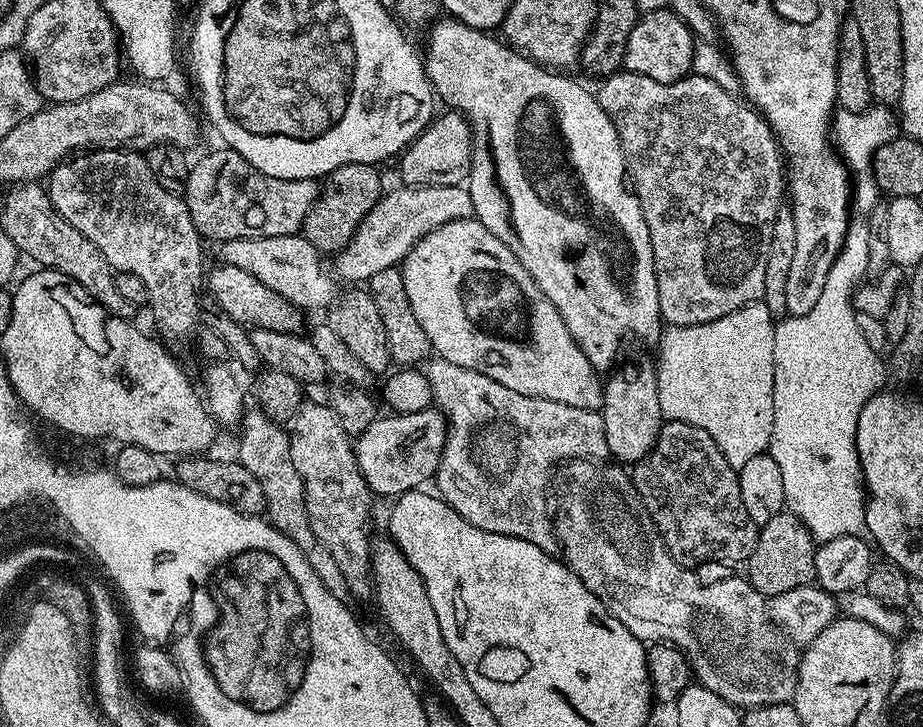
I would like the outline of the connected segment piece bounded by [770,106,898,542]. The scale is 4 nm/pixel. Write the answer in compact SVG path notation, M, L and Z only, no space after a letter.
M873 106L865 112L840 108L831 117L831 143L849 173L854 174L854 199L850 208L855 215L849 219L844 244L826 274L826 286L822 286L822 295L818 297L814 310L805 316L788 316L788 324L777 323L774 334L774 426L770 454L774 462L778 462L778 470L782 470L782 490L787 511L793 512L808 527L809 534L817 542L843 536L864 536L866 532L866 489L856 449L858 414L862 414L862 406L866 406L868 399L885 387L886 364L880 361L881 353L870 350L866 338L862 338L852 297L854 289L867 277L868 216L882 200L880 187L874 178L874 154L886 146L886 142L896 139L897 135L898 116L888 106Z

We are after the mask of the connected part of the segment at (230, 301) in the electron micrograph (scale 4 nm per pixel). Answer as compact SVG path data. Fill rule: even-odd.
M223 262L217 263L217 265L213 272L211 269L207 273L207 295L214 302L218 302L218 306L222 306L222 310L226 310L226 314L230 314L230 318L234 318L234 322L244 325L249 330L265 328L279 332L299 333L303 329L300 327L304 324L305 313L286 298L282 298L282 294L278 294L274 290L270 290L270 286L258 282L258 278L254 278L254 274L246 274L246 270L238 270L238 266Z

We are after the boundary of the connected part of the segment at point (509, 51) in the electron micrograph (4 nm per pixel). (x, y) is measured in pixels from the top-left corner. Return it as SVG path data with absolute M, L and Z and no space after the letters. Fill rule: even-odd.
M440 18L431 25L432 33L428 36L428 52L423 53L424 71L428 73L428 81L432 83L432 91L437 97L440 96L445 100L449 109L463 112L468 118L468 124L472 128L472 165L468 171L466 187L470 198L472 199L472 210L475 219L479 220L482 226L486 226L486 230L490 230L490 234L494 234L494 238L498 238L502 243L512 251L514 258L518 258L518 262L522 262L522 266L526 266L526 274L530 274L530 278L534 278L534 282L538 282L538 290L542 290L542 294L546 294L546 298L550 298L550 302L554 302L554 306L558 310L558 314L562 314L562 322L566 322L566 330L570 330L570 334L574 338L574 342L578 342L578 346L582 350L582 354L586 354L586 358L592 366L596 368L597 373L604 374L613 367L614 361L621 355L622 345L627 336L633 336L633 341L643 342L645 345L655 345L662 335L662 317L660 314L660 303L658 302L658 282L654 274L654 250L650 250L650 230L646 230L646 218L642 218L642 210L640 203L636 197L636 193L632 191L629 181L626 179L626 169L624 166L624 155L622 154L622 146L618 134L614 130L614 122L610 122L610 118L606 114L606 110L602 110L599 99L595 95L592 96L579 84L576 80L571 80L571 75L561 74L556 70L549 70L542 64L535 64L530 57L524 55L523 52L516 51L515 48L509 46L503 39L497 38L495 35L489 34L487 31L479 28L471 28L466 26L455 18Z

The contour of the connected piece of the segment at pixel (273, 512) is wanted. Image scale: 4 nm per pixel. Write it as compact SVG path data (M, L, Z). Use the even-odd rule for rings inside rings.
M245 411L238 428L238 433L240 432L238 459L240 464L246 466L246 470L250 470L250 474L254 474L254 478L258 478L258 482L262 484L262 494L266 494L267 519L279 532L286 534L286 538L290 538L294 546L298 546L298 550L302 550L306 562L310 562L310 570L314 570L314 574L322 578L322 586L326 586L330 594L341 598L347 597L350 592L348 580L342 574L342 570L338 570L338 562L334 562L328 547L321 542L318 534L314 534L310 526L310 518L306 514L304 483L294 466L294 458L290 458L290 435L285 425L283 428L280 424L283 423L277 422L262 411Z

